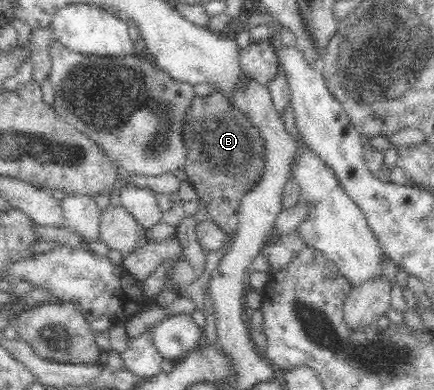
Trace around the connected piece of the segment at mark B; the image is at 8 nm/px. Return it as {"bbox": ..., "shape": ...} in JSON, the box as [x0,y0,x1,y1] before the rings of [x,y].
{"bbox":[181,91,267,235],"shape":[[[217,91],[203,98],[195,95],[190,101],[181,125],[181,138],[187,150],[182,169],[187,175],[188,182],[198,197],[201,197],[201,201],[210,208],[209,219],[227,235],[233,235],[238,226],[239,207],[243,197],[263,179],[265,173],[267,152],[261,129],[255,126],[246,114],[235,108],[227,95]]]}

